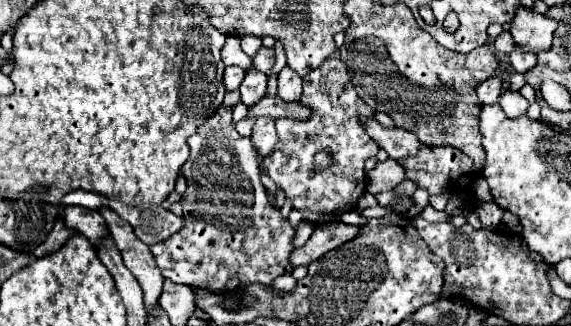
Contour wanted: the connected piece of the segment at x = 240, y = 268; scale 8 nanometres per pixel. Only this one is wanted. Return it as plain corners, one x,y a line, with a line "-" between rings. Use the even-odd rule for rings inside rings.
217,107
217,111
199,125
197,133
189,137
191,155
183,165
183,177
187,191
181,199
183,205
183,229
169,241
151,245
149,251
165,279
173,283
211,289
211,293
223,293
223,285
229,277
239,277
237,297
231,295
225,301
227,309
237,307
239,291
243,285
261,283
271,285
275,277
291,273
289,255
295,249
291,245
295,229
277,209
275,199
267,197
261,183
259,151
251,145
249,137
241,137
233,125
233,109
-
213,205
243,205
253,209
213,209

